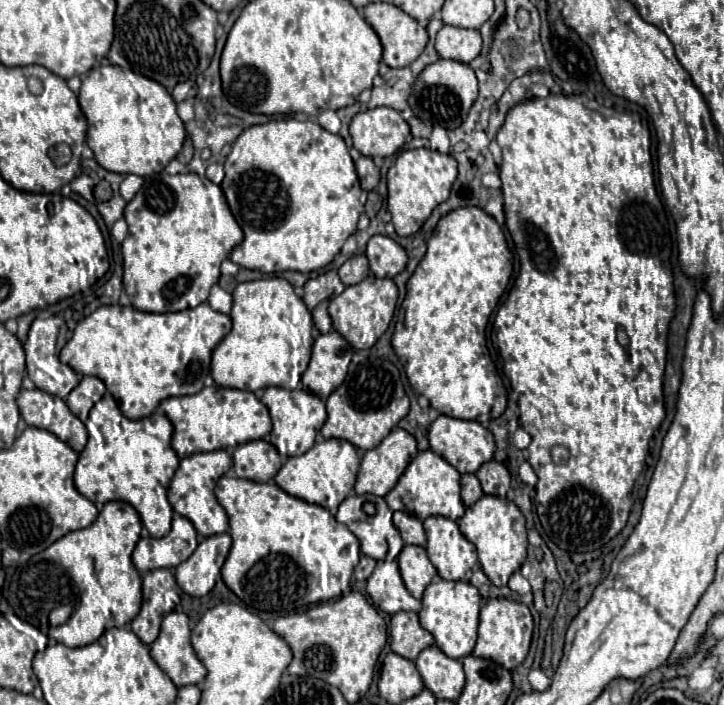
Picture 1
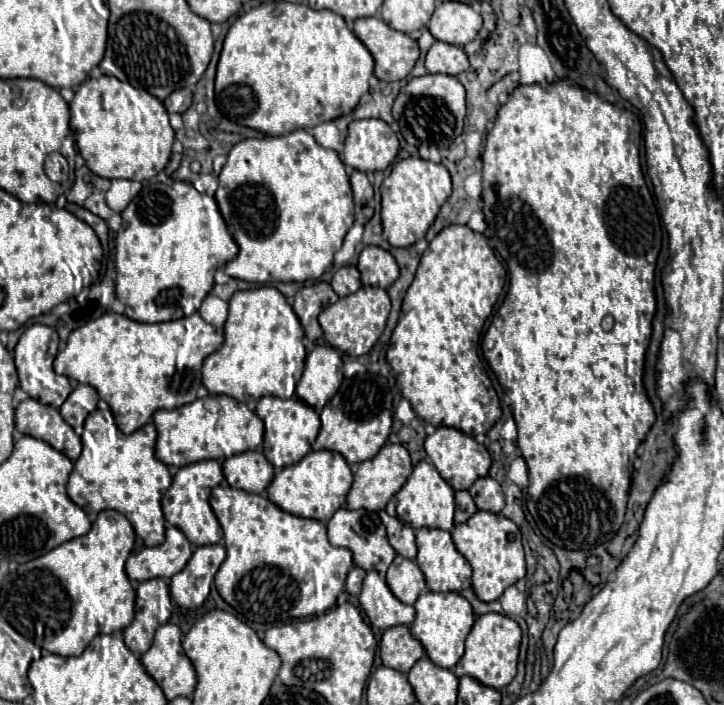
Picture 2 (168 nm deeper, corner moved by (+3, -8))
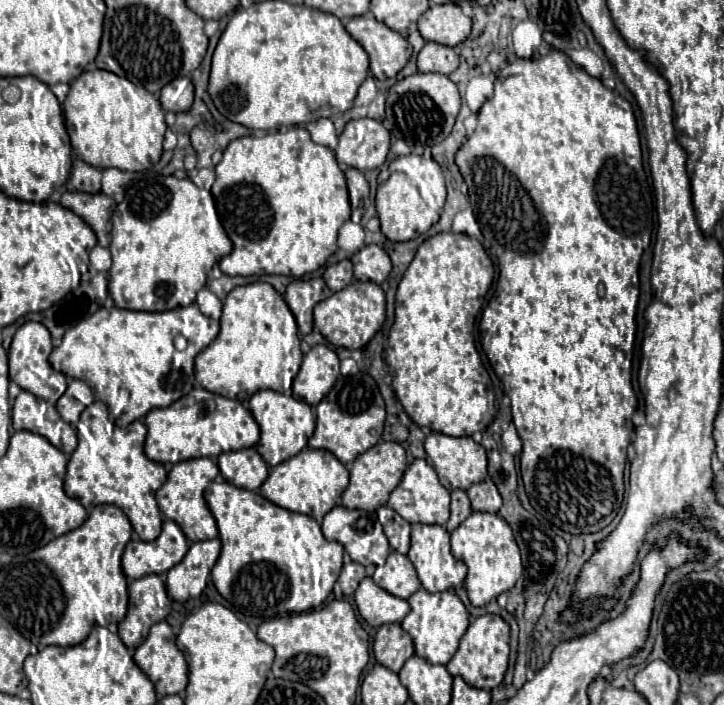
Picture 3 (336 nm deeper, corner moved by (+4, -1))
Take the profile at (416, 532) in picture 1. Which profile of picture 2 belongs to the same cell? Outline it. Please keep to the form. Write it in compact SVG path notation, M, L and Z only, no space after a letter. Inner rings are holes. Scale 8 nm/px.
M380 511L380 519L382 519L382 523L388 531L388 541L396 549L396 553L402 555L402 557L414 559L416 553L418 553L416 541L414 541L414 529L404 525L396 517L390 517L386 511Z

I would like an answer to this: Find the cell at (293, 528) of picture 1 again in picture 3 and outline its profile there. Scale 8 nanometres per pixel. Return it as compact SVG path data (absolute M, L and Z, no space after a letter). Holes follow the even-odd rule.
M211 482L205 490L205 500L213 512L219 528L219 540L223 544L221 556L211 570L213 584L217 580L217 592L235 606L243 616L257 616L271 620L285 612L307 612L325 602L333 584L339 578L343 566L343 546L339 542L325 540L321 526L307 514L285 510L257 492L237 488L229 482Z

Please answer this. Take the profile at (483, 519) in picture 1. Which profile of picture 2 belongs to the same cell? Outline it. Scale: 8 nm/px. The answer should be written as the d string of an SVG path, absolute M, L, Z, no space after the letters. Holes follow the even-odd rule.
M476 511L466 523L452 529L452 541L456 549L472 565L472 587L482 601L498 599L506 587L514 585L526 575L524 549L516 537L522 537L522 533L514 521L488 511Z

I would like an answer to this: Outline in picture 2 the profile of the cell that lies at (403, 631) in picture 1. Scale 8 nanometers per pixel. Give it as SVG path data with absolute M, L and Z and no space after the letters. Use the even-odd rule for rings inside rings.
M396 625L384 631L380 643L380 657L386 667L392 667L400 673L408 673L422 655L424 647L410 633L408 625Z

